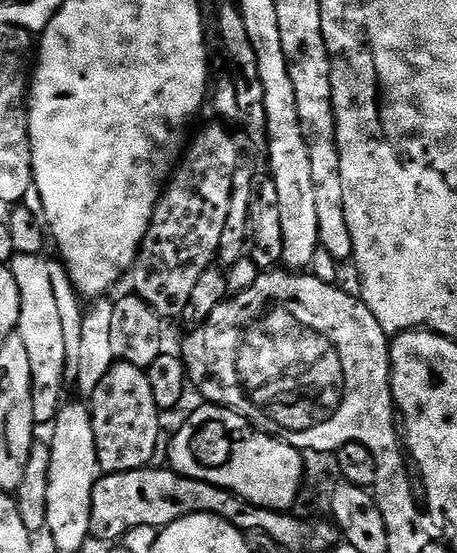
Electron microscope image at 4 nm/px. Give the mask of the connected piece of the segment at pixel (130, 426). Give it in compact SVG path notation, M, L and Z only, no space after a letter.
M122 360L110 367L91 398L97 460L105 473L144 469L152 462L149 460L156 455L157 444L161 441L160 407L146 370Z

